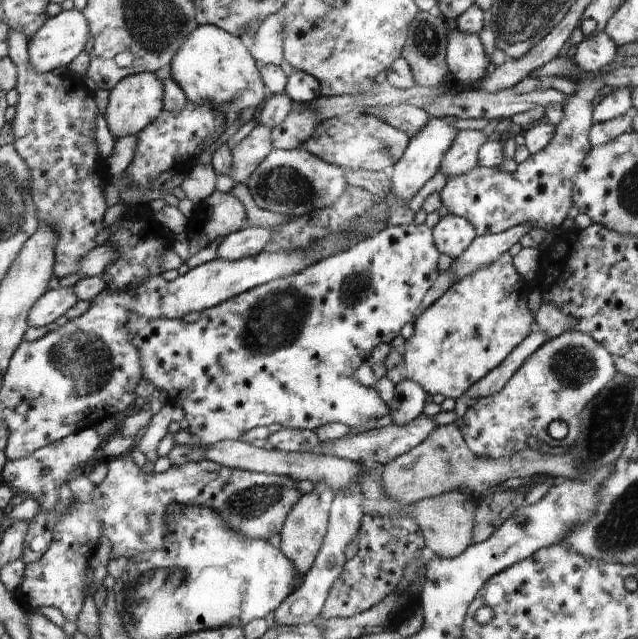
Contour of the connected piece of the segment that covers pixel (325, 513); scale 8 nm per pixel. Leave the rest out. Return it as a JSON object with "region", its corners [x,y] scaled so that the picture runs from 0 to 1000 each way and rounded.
{"region":[[[495,759],[494,762],[495,765],[484,775],[472,776],[472,782],[453,803],[440,834],[439,861],[464,887],[467,898],[464,919],[476,908],[476,903],[491,889],[497,872],[502,869],[509,840],[514,837],[516,803],[520,800],[522,784],[527,781],[524,765],[514,765],[511,759],[502,762]]]}

